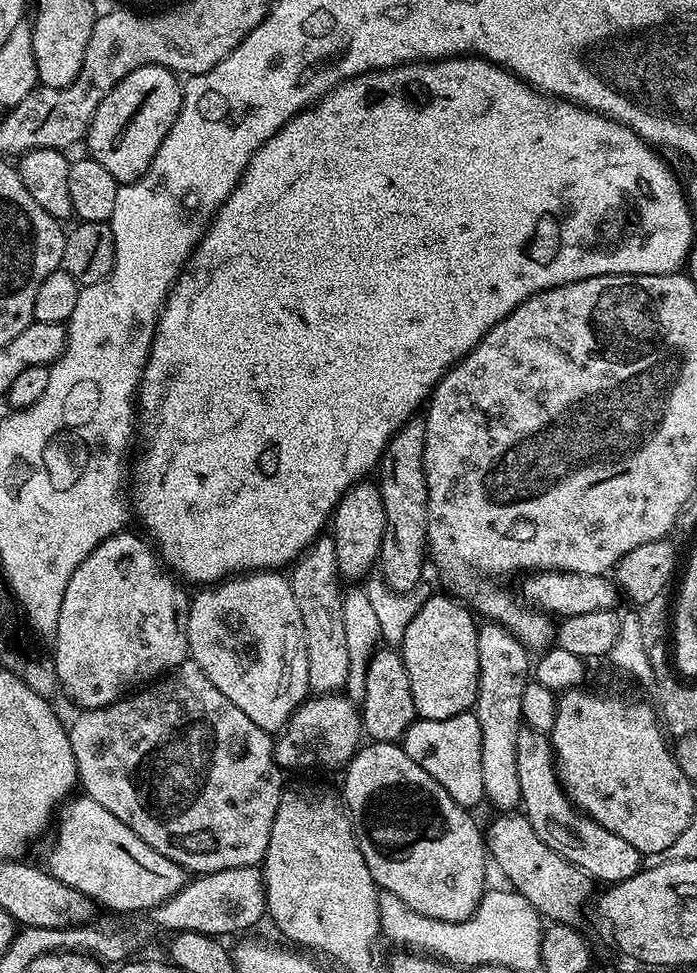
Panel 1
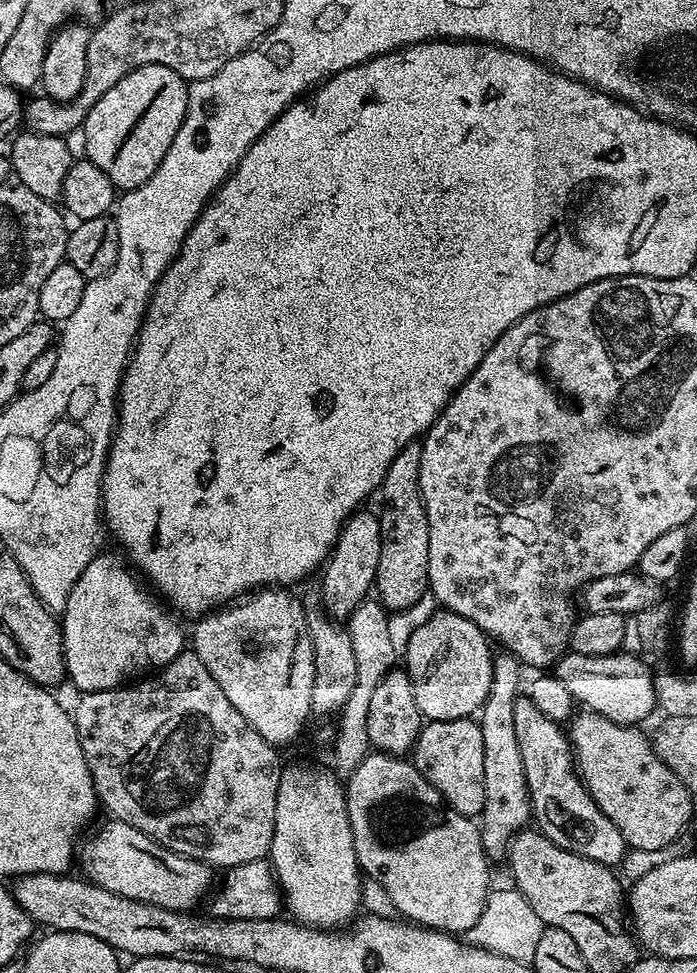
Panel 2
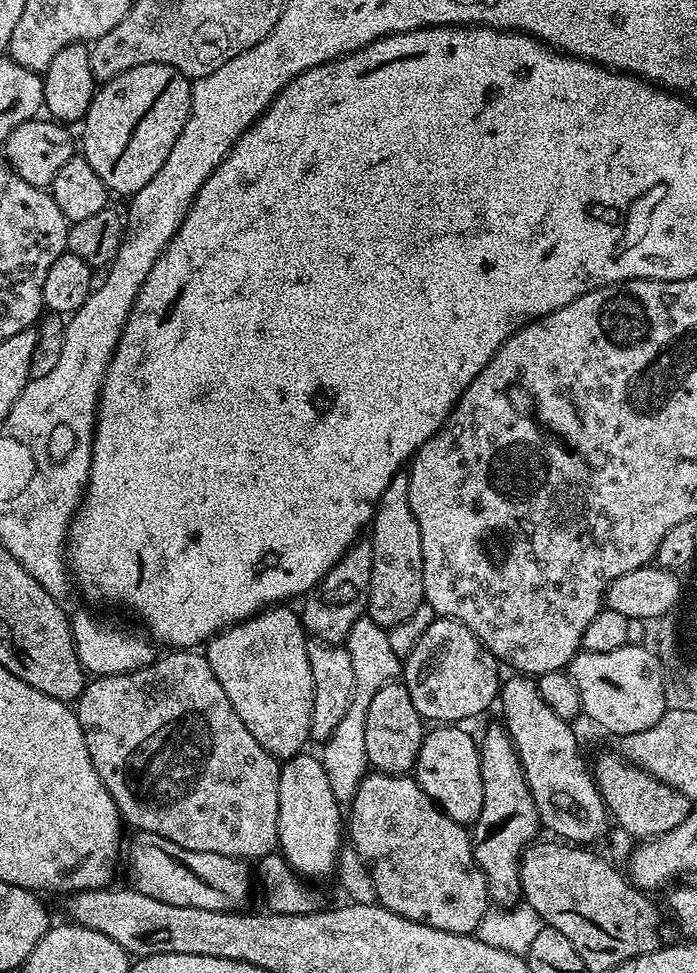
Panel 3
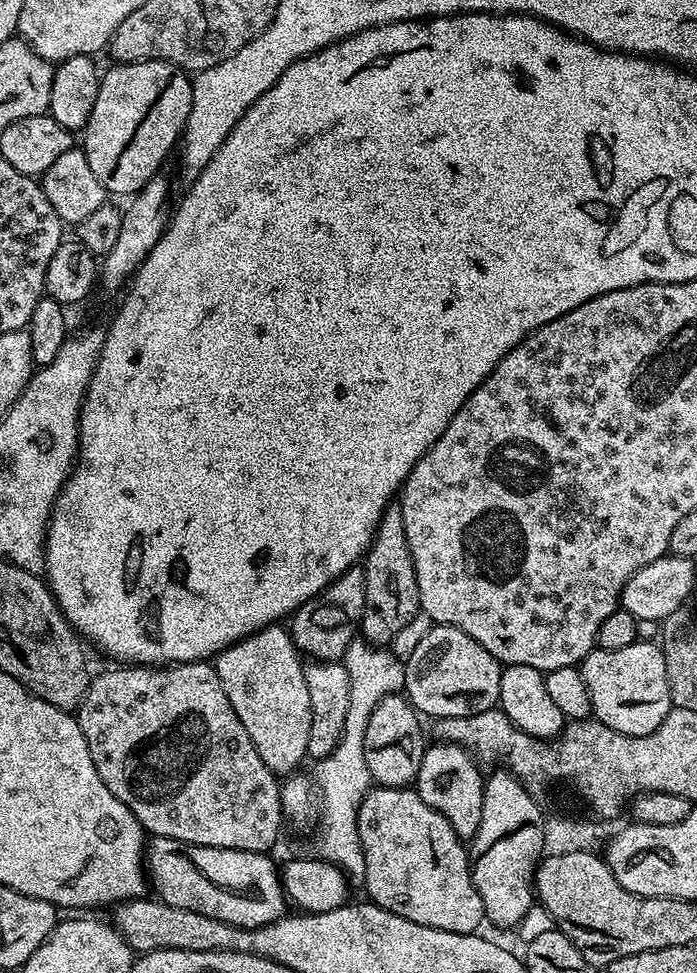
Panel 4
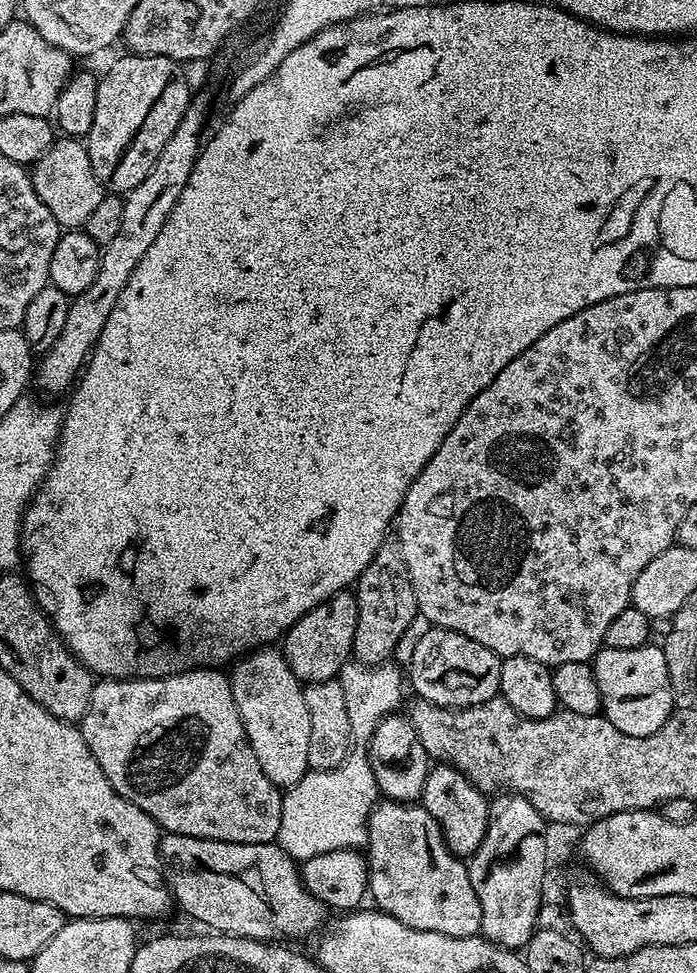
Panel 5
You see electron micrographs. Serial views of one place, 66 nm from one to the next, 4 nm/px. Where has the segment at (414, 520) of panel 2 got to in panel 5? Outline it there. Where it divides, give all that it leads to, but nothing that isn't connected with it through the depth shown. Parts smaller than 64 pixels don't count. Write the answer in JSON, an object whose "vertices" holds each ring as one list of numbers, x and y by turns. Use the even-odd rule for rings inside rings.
{"vertices":[[385,542,374,554,370,566,354,585,358,606,358,620,354,630,352,656,362,664,382,664,393,659,398,638,402,638,406,626,418,614,414,586,406,570,406,562,400,553,399,543]]}

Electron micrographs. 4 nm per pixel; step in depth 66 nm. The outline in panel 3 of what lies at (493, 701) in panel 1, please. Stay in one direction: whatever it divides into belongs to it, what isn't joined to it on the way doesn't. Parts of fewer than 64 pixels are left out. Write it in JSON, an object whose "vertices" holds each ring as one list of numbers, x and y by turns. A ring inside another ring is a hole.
{"vertices":[[496,722,484,732,484,737,479,737,480,769,482,770,482,814,476,819,471,829,472,853,476,864,488,883,488,895,491,903,496,906,512,906,521,899,520,891,520,860,528,845,537,839,536,831,541,831,540,815,534,806,534,798,530,786,524,777,524,767,516,747,508,737,508,729,503,723]]}

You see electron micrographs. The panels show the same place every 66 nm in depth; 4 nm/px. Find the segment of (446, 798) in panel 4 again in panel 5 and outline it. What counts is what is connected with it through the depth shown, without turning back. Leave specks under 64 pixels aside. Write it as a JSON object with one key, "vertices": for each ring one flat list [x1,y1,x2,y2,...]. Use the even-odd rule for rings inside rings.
{"vertices":[[437,763,429,767,426,786,420,795,419,803,432,815,434,822,438,822,446,846,454,855,471,858,478,850,478,846,482,846,482,838,486,838,488,825,489,797,479,792,451,764]]}

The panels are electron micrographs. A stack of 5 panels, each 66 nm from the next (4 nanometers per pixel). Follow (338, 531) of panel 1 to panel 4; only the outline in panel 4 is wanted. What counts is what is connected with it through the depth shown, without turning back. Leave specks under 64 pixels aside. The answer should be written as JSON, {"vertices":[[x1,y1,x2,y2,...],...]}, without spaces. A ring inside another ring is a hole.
{"vertices":[[357,566,346,570,330,586,326,586,317,596,310,598,298,611,290,617,292,641,305,657,312,660,343,661,346,646,357,639,360,632,362,614,366,606,366,586,364,585,364,569]]}

